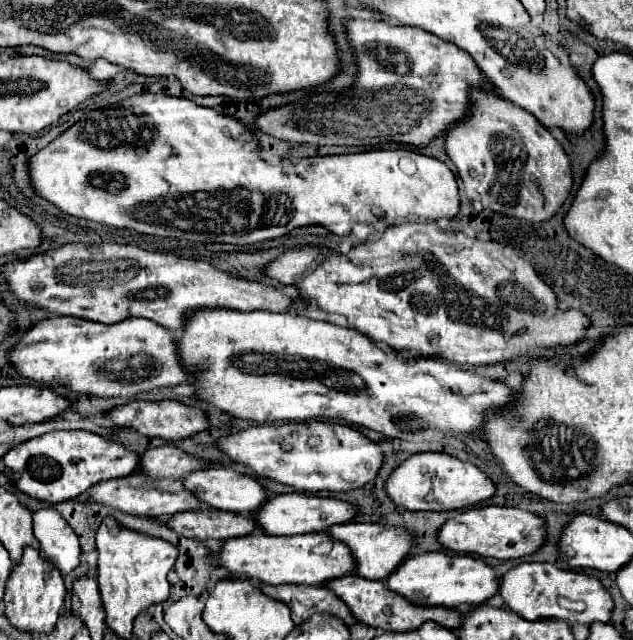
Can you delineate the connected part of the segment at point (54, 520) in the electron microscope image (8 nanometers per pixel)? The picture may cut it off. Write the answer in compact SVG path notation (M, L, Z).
M42 508L34 512L34 534L40 542L44 556L58 566L62 574L74 572L80 564L80 544L70 524L60 518L54 508Z

